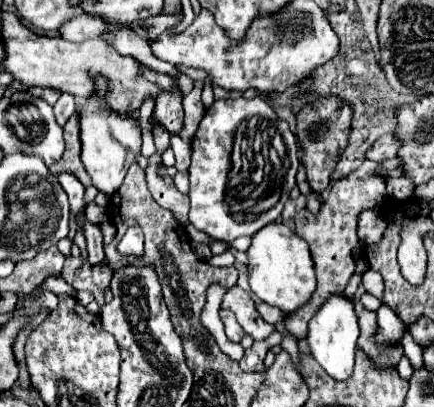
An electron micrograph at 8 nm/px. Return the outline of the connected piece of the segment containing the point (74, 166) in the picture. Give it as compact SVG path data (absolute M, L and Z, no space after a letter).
M73 115L67 123L65 123L65 153L61 157L61 161L51 167L51 171L55 175L59 175L61 171L73 173L85 187L91 185L91 177L87 175L81 159L79 159L79 125L77 125L77 115Z

